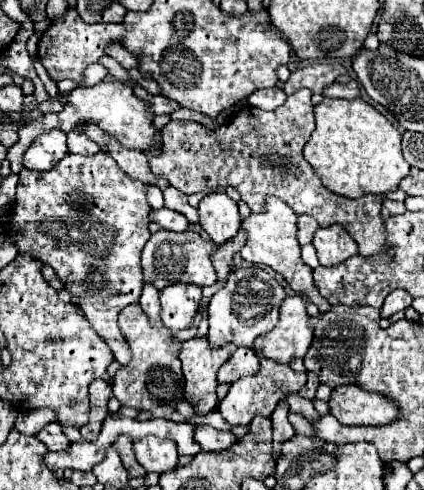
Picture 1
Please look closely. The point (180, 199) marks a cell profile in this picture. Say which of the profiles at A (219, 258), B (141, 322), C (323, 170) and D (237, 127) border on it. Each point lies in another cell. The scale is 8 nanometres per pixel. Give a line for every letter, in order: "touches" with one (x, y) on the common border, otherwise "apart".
A: apart
B: apart
C: apart
D: touches (179, 190)

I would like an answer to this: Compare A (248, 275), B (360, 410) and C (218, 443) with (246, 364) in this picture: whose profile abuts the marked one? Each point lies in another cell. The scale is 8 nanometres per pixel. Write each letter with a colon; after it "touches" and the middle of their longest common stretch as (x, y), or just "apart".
A: touches (245, 346)
B: apart
C: apart

